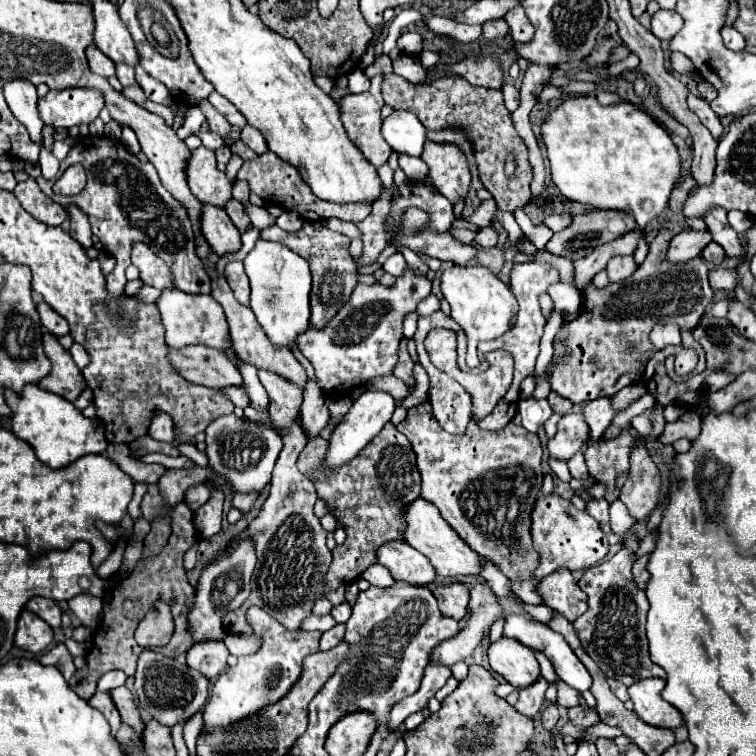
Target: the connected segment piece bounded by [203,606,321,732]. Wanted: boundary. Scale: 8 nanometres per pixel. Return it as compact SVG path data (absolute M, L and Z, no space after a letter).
M251 606L247 610L247 622L251 624L253 632L263 636L263 648L253 656L241 656L237 666L227 668L215 682L211 700L203 708L205 712L205 726L203 732L211 730L213 726L231 726L237 720L281 700L293 682L301 674L301 662L307 654L319 650L321 632L301 632L301 630L285 630L275 618L271 618L265 610Z

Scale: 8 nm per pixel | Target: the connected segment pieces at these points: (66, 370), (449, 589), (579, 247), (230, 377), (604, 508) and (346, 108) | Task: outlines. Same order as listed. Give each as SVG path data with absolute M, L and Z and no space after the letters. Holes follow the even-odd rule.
M47 334L43 338L43 348L47 358L53 364L53 370L47 378L43 378L39 382L39 386L43 390L49 390L53 394L63 396L69 402L75 402L79 398L79 394L87 388L87 382L81 374L81 370L75 366L69 350L65 350L55 336Z
M449 584L449 586L433 586L431 592L439 602L439 610L447 618L463 620L469 614L469 588L463 584Z
M591 210L575 216L569 228L553 234L547 250L567 260L579 260L595 246L611 242L635 228L637 224L631 214L623 214L621 210ZM609 222L613 222L613 230L609 230Z
M187 346L183 350L169 350L171 364L191 384L207 388L243 386L243 376L225 352L207 346Z
M605 498L601 500L589 500L585 508L597 522L607 522L609 520L609 502Z
M381 74L373 76L371 88L363 94L347 96L343 100L343 112L341 112L341 120L347 134L375 168L385 164L391 154L391 146L381 136L381 122L383 122L381 82L383 82ZM369 122L373 122L373 126Z

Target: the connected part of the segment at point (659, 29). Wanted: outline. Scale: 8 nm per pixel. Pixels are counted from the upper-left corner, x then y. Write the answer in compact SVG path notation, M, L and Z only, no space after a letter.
M659 10L653 16L651 22L651 32L659 38L659 40L671 40L679 30L683 28L683 18L679 18L679 14L675 10Z

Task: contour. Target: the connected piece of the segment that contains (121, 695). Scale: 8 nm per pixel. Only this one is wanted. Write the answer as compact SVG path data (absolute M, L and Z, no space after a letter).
M119 686L119 688L111 690L111 696L113 696L113 702L115 702L115 706L117 706L123 722L129 724L137 732L137 736L141 738L141 734L145 730L145 724L141 720L141 714L137 710L133 694L127 690L127 686Z

